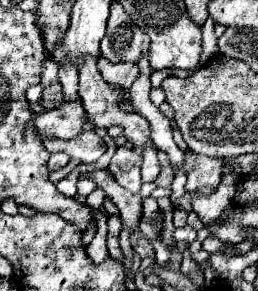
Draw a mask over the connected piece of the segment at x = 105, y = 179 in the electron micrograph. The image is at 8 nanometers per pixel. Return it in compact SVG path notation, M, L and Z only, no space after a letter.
M95 171L95 173L87 173L89 177L93 177L97 181L97 187L101 187L105 191L105 195L119 207L121 211L121 219L125 223L123 231L121 231L121 237L119 237L119 243L121 243L121 249L125 251L125 267L127 271L131 271L131 255L133 255L133 247L129 243L129 231L133 227L139 225L139 219L143 215L143 201L153 193L155 185L153 183L143 183L141 191L139 193L129 193L127 189L123 189L113 177L109 177L109 173L105 171Z

